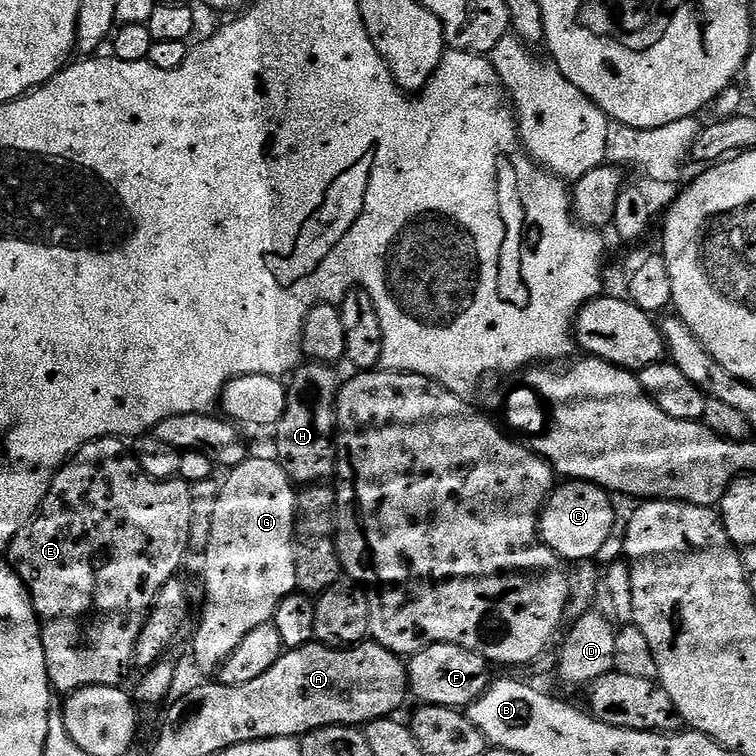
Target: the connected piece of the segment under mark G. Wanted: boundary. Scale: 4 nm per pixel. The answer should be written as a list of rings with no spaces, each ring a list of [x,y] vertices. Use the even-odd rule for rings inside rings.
[[[249,458],[243,460],[240,465],[231,469],[227,473],[224,485],[220,488],[220,493],[216,496],[216,505],[212,508],[212,529],[208,532],[208,553],[204,556],[204,613],[200,616],[200,626],[196,630],[196,637],[192,640],[192,656],[196,659],[196,664],[204,672],[215,673],[220,665],[234,654],[234,646],[250,634],[257,626],[273,623],[278,606],[287,596],[293,595],[297,591],[296,586],[296,497],[297,489],[294,482],[286,474],[286,470],[275,459],[255,460]]]

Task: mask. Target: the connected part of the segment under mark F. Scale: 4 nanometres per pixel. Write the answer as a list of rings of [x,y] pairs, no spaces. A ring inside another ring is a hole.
[[[431,644],[407,661],[408,691],[411,699],[421,705],[467,709],[488,688],[492,681],[489,661],[474,650],[453,644]],[[490,669],[490,670],[489,670]]]

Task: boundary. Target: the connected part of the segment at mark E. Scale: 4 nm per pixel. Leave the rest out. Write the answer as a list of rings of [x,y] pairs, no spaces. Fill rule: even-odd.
[[[118,436],[98,438],[86,446],[82,446],[66,461],[64,467],[57,472],[52,480],[50,490],[44,499],[44,505],[39,513],[29,522],[19,534],[12,539],[10,545],[10,563],[20,575],[20,580],[28,588],[28,594],[32,597],[32,605],[36,611],[36,618],[40,621],[40,637],[48,663],[48,683],[57,693],[71,694],[80,688],[90,686],[120,686],[125,682],[124,675],[133,671],[136,658],[136,647],[142,634],[142,628],[148,621],[148,613],[156,604],[162,586],[170,582],[177,575],[176,572],[184,564],[184,555],[188,552],[188,543],[192,540],[192,515],[196,508],[192,505],[193,485],[179,478],[175,480],[155,480],[142,470],[142,466],[136,460],[136,453],[128,448],[123,439]]]

